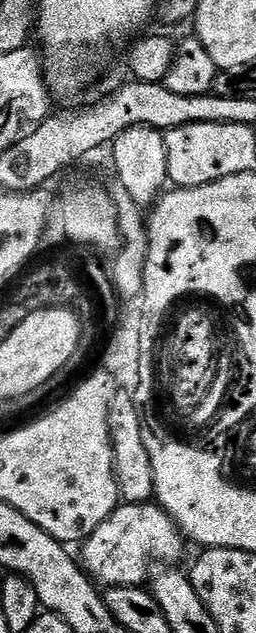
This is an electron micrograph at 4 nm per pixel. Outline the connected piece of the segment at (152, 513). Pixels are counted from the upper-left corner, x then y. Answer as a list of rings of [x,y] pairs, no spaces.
[[[156,503],[118,505],[98,530],[92,532],[81,550],[82,567],[94,583],[110,588],[115,586],[139,586],[148,579],[147,560],[159,560],[162,564],[176,563],[183,554],[184,535],[165,509]]]

